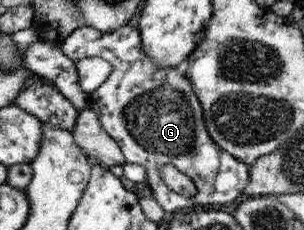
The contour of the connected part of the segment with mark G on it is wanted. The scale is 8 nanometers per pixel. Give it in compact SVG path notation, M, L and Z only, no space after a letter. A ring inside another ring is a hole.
M130 25L113 32L103 32L92 26L82 26L66 37L59 48L72 61L80 61L83 57L101 57L111 63L108 79L92 93L88 93L87 107L100 120L104 131L120 146L128 163L138 164L147 169L147 183L151 195L168 214L190 208L192 205L230 204L240 199L250 181L250 166L226 150L223 150L211 137L204 123L201 100L193 88L192 82L178 73L177 68L159 66L144 50L141 42L141 30ZM172 165L183 173L189 187L195 192L187 197L185 192L178 193L170 189L162 181L161 167Z

